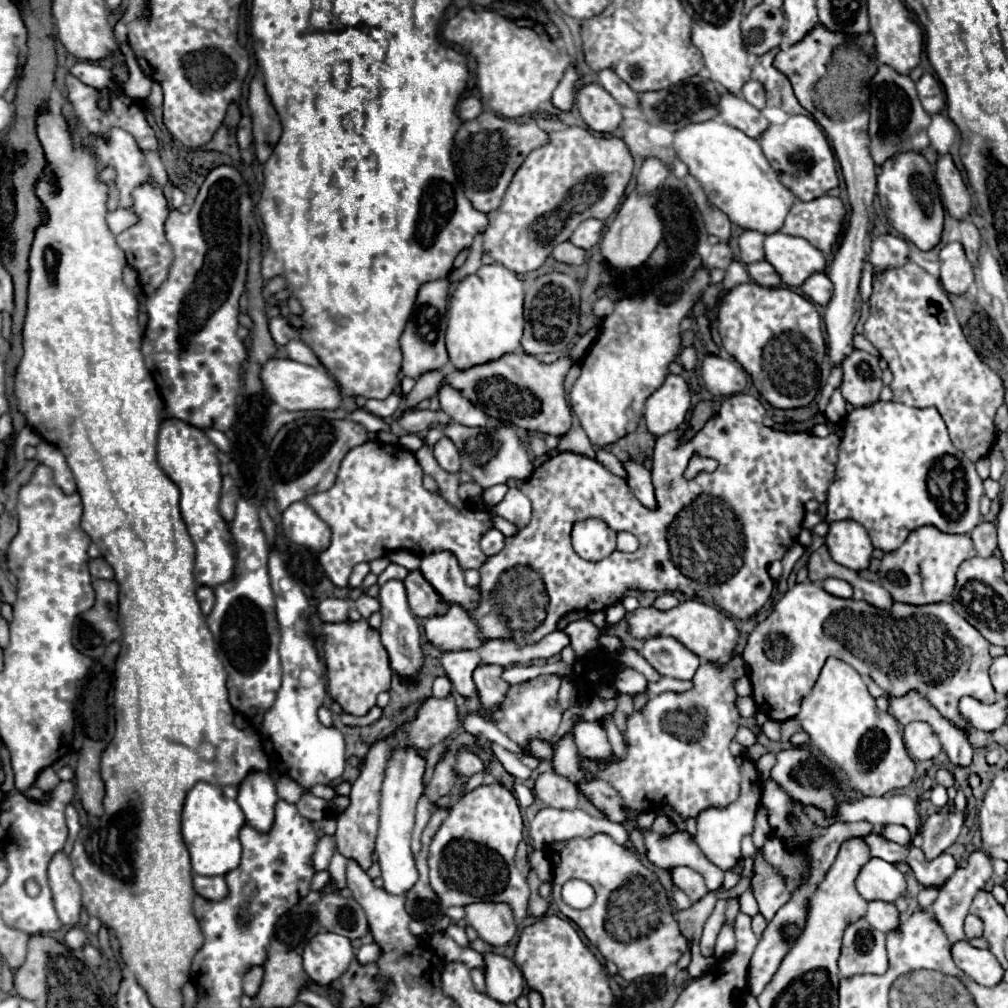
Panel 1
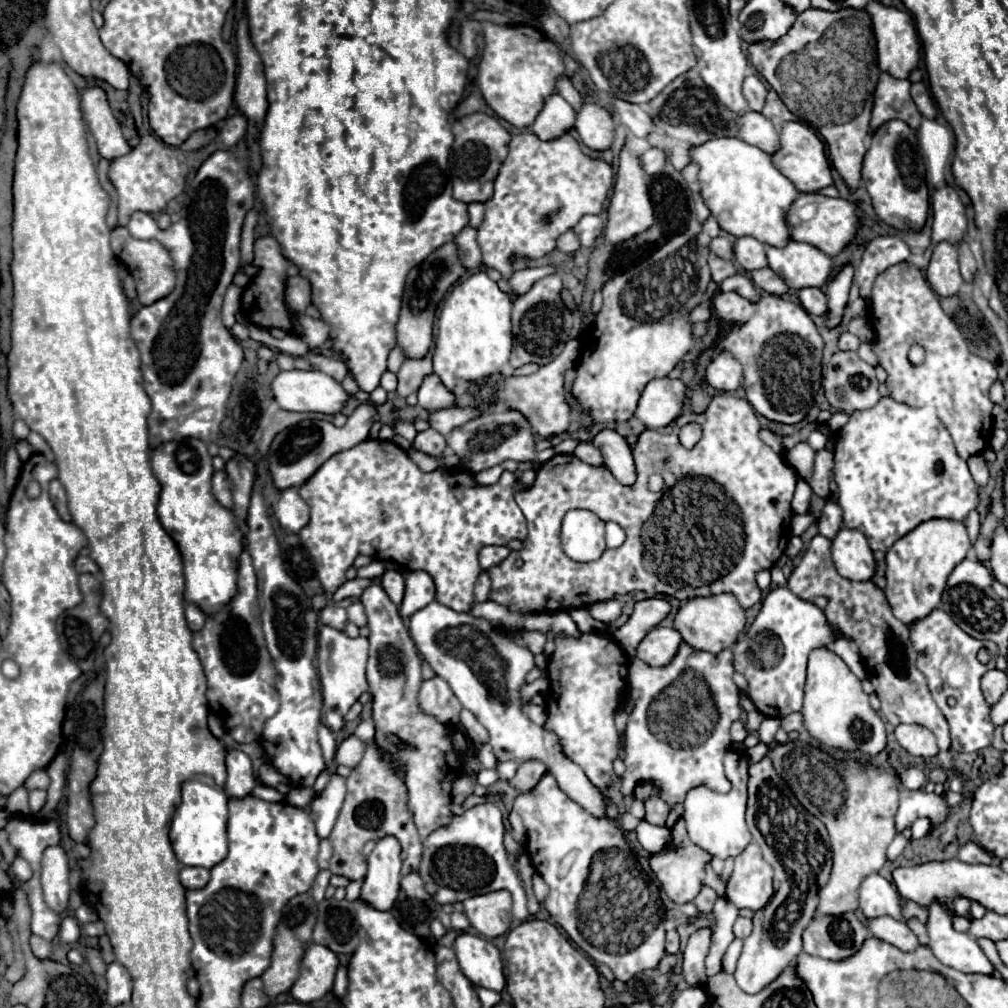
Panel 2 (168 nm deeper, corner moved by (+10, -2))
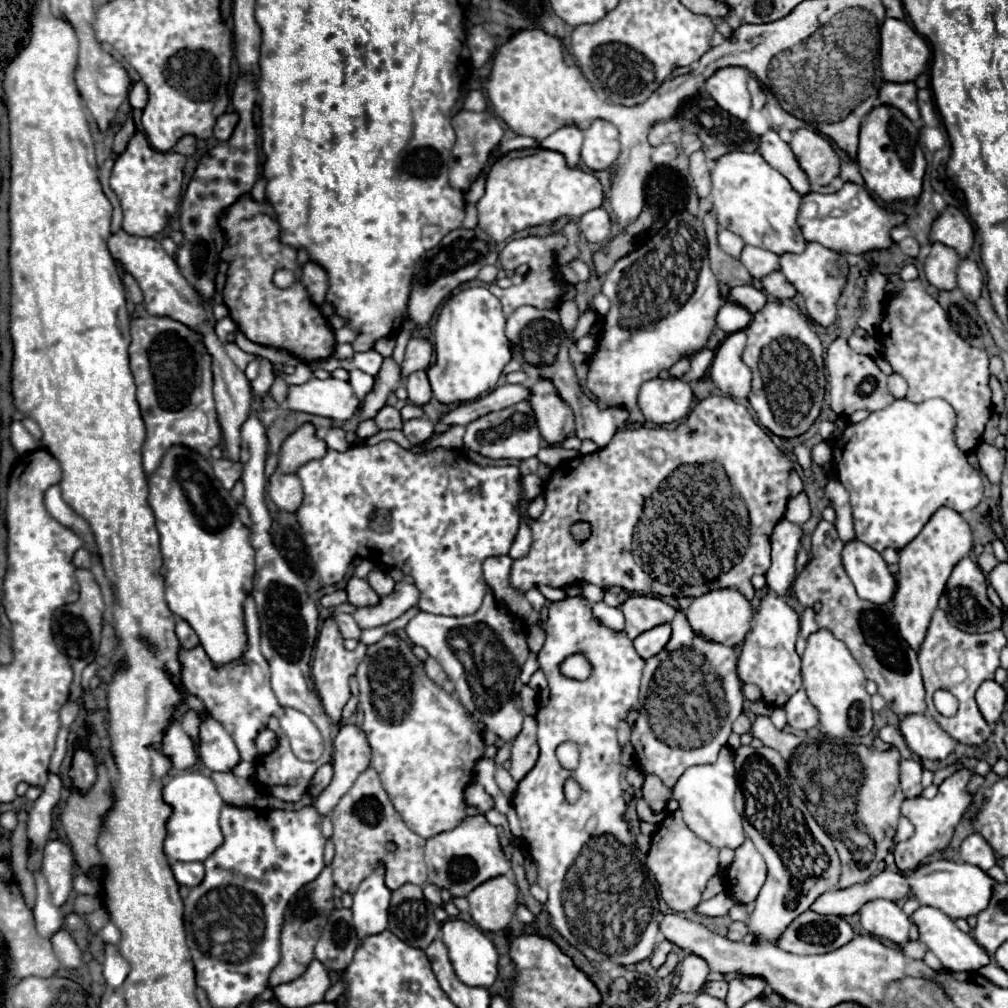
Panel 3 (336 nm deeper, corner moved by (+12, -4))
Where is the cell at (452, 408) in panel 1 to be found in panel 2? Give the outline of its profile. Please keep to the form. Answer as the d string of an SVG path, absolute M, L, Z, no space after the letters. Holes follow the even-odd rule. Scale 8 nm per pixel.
M431 374L423 380L417 398L419 398L419 406L423 406L429 412L455 406L455 394L449 388L445 388L445 384L437 374Z

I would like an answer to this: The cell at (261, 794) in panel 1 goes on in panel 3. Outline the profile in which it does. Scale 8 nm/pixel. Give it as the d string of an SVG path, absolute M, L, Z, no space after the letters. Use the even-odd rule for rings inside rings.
M173 676L173 684L183 694L183 704L201 716L199 760L207 766L209 772L229 772L239 762L239 752L231 740L231 736L225 732L221 722L217 722L207 712L203 700L199 696L193 696L179 678Z

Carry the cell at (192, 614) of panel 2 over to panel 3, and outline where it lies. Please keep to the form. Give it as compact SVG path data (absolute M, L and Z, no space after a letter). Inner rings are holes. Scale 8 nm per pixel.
M177 620L177 626L175 626L175 634L177 634L177 640L181 644L181 648L195 648L199 644L199 638L197 634L193 632L193 628L189 628L189 624L185 624L185 620Z

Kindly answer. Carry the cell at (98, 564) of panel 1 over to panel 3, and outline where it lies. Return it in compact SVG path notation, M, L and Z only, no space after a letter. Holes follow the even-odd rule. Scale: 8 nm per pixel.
M79 548L75 552L75 556L73 556L73 564L77 568L89 568L91 566L91 554L89 554L89 550L87 548Z

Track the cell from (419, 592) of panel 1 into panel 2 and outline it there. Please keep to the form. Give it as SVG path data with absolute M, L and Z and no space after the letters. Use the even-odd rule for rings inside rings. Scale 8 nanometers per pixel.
M387 570L387 572L383 574L381 586L383 586L385 592L389 594L389 598L391 598L397 606L401 606L403 596L405 596L405 578L401 576L401 572L397 572L397 570Z

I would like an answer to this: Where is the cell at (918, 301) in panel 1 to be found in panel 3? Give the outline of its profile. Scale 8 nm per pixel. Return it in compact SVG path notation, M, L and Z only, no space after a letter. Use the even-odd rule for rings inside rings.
M895 276L893 280L901 294L891 296L887 302L881 328L881 342L885 346L883 356L893 370L907 380L907 400L925 402L931 398L941 398L953 406L957 414L957 446L969 454L979 446L983 428L991 416L989 356L985 350L971 346L951 330L945 310L919 280L903 282Z

